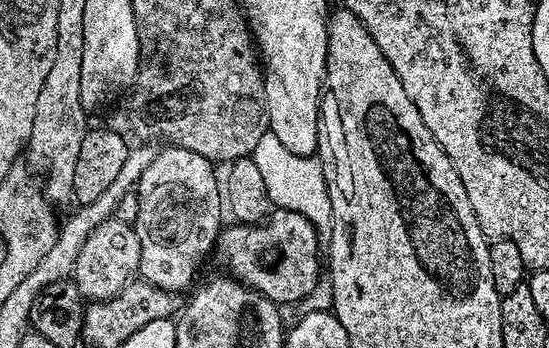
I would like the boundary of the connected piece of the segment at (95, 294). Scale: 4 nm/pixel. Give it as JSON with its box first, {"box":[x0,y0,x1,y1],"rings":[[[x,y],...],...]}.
{"box":[71,215,140,302],"rings":[[[115,215],[108,218],[107,221],[98,223],[90,235],[86,235],[86,241],[82,243],[82,251],[78,251],[76,266],[73,267],[71,276],[74,280],[74,286],[81,298],[89,302],[108,301],[118,296],[129,282],[137,276],[140,267],[140,244],[135,228],[127,221],[120,221]]]}

